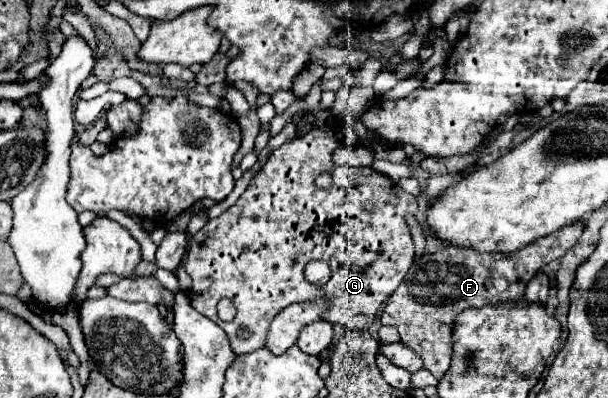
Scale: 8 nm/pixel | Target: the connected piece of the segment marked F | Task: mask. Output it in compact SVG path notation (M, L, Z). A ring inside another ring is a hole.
M575 222L573 226L565 226L565 230L549 234L549 238L539 238L537 242L511 254L479 252L475 248L461 246L443 246L435 252L425 252L409 268L405 282L401 282L401 286L389 296L381 312L381 324L395 326L401 334L401 342L419 354L425 368L439 380L451 364L457 314L467 308L521 302L527 282L543 266L559 260L567 250L571 250L583 230L585 224Z

